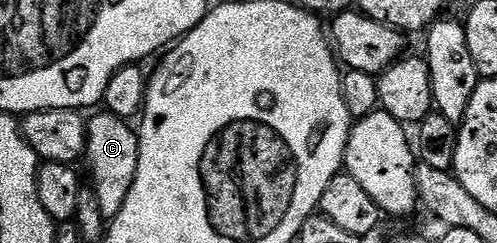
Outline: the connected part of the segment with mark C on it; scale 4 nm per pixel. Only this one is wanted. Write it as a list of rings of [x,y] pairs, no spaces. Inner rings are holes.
[[[95,111],[99,113],[95,113],[92,115],[92,117],[88,116],[86,118],[87,123],[87,142],[85,143],[83,147],[83,154],[82,154],[82,160],[85,162],[87,160],[87,173],[85,169],[85,177],[86,180],[89,182],[90,187],[93,189],[93,191],[96,192],[97,195],[97,207],[101,207],[101,215],[104,219],[110,219],[117,215],[117,211],[121,211],[121,203],[125,203],[125,195],[129,195],[129,187],[133,183],[133,179],[135,178],[135,172],[137,171],[137,159],[139,158],[139,135],[138,132],[134,128],[131,129],[126,120],[122,117],[114,117],[112,113],[106,112],[106,111]]]

